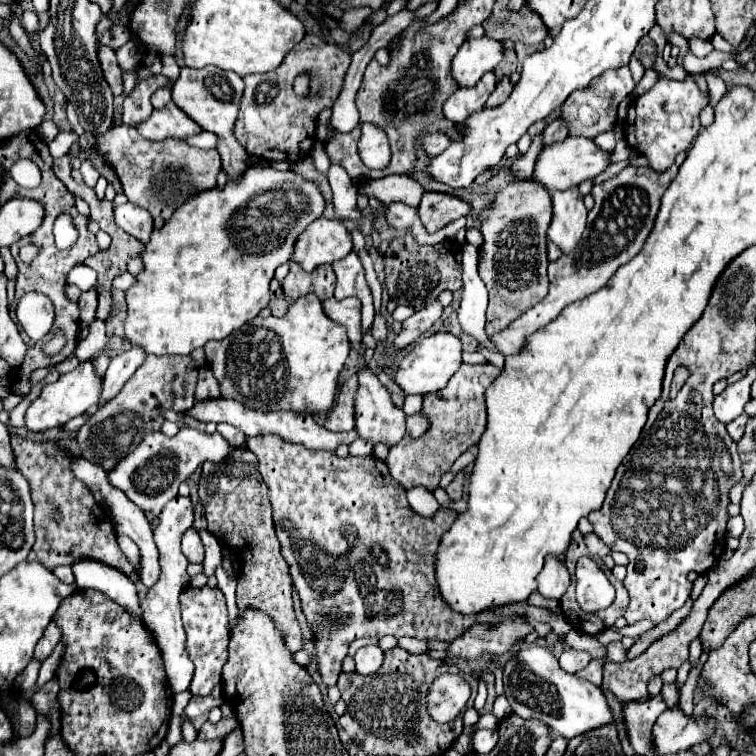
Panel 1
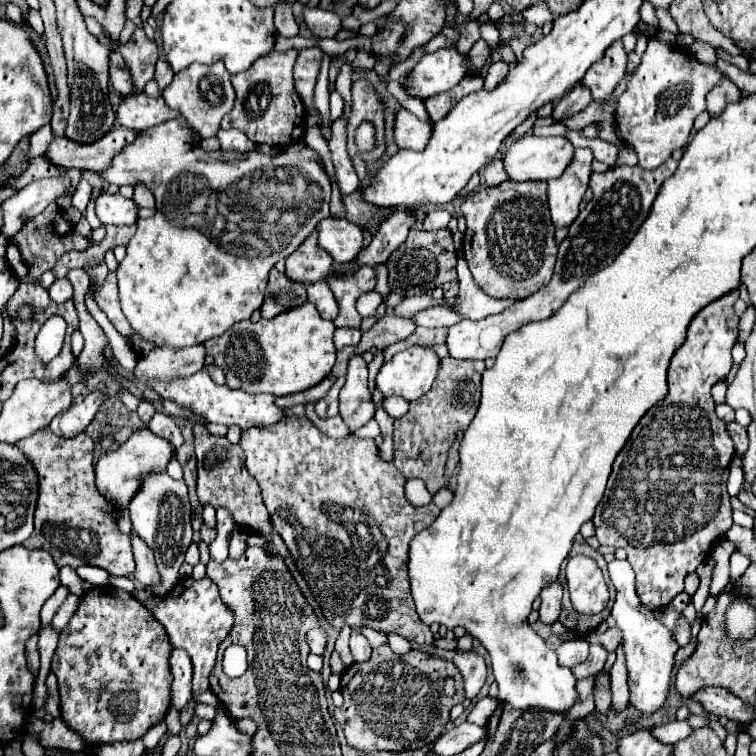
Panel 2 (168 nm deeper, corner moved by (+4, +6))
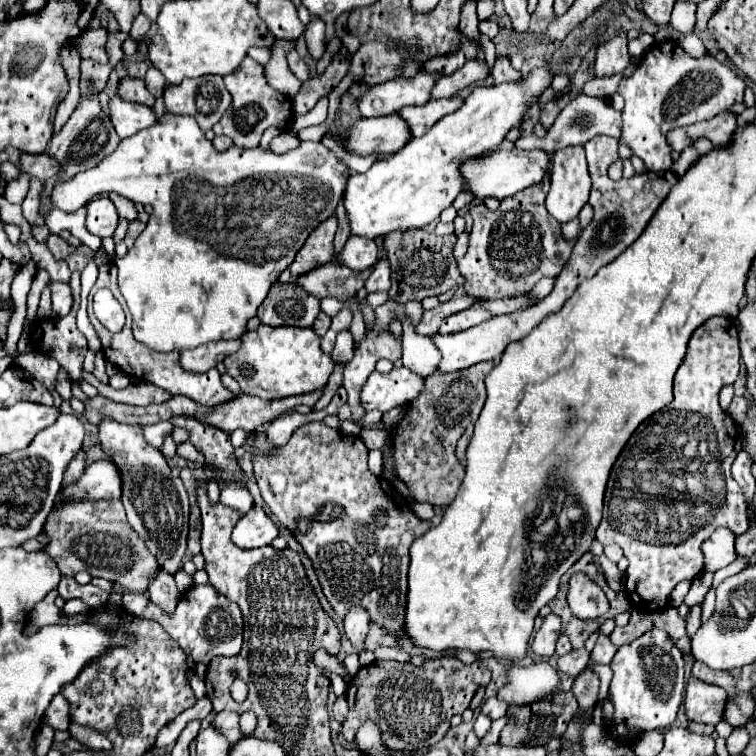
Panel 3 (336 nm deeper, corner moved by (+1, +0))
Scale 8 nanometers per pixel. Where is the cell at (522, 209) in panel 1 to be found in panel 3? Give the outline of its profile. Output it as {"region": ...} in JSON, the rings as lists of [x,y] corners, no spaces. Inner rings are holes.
{"region":[[[549,177],[513,197],[505,197],[497,211],[487,209],[485,203],[477,203],[469,209],[473,229],[469,235],[469,249],[459,261],[469,297],[503,299],[525,295],[541,277],[557,277],[561,273],[575,241],[565,241],[561,225],[547,213],[547,191]]]}

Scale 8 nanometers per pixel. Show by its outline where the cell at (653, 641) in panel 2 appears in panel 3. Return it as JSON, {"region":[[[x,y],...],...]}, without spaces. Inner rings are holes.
{"region":[[[653,627],[633,643],[619,647],[611,661],[611,669],[613,681],[609,693],[615,705],[615,727],[611,737],[627,741],[633,731],[665,729],[675,721],[685,691],[683,653],[665,631]]]}

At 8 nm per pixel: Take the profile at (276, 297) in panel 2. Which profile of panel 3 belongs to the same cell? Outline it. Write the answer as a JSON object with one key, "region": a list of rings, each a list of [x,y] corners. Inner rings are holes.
{"region":[[[277,281],[261,303],[257,317],[263,325],[311,327],[319,313],[319,299],[305,293],[297,283]]]}

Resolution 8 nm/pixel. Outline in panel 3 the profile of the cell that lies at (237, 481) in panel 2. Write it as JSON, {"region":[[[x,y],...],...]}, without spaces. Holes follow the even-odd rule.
{"region":[[[185,415],[173,417],[171,423],[175,427],[187,429],[189,443],[193,443],[193,447],[205,455],[205,463],[207,463],[207,467],[213,469],[213,473],[215,473],[213,479],[219,483],[219,489],[223,489],[227,485],[247,487],[245,473],[239,467],[239,461],[233,453],[233,445],[225,431],[203,425],[197,419],[191,419]]]}

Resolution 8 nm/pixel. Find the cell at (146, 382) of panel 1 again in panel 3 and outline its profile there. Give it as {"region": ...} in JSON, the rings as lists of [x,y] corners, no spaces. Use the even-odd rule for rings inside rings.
{"region":[[[239,339],[205,343],[201,347],[181,351],[179,365],[191,373],[205,373],[205,371],[213,369],[217,363],[221,363],[227,355],[235,353],[237,349],[239,349]]]}

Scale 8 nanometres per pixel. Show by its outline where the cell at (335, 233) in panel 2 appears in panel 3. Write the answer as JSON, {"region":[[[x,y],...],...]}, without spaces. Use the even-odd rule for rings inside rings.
{"region":[[[351,235],[341,251],[341,265],[347,265],[355,271],[367,269],[377,263],[377,245],[373,239],[361,239]]]}

